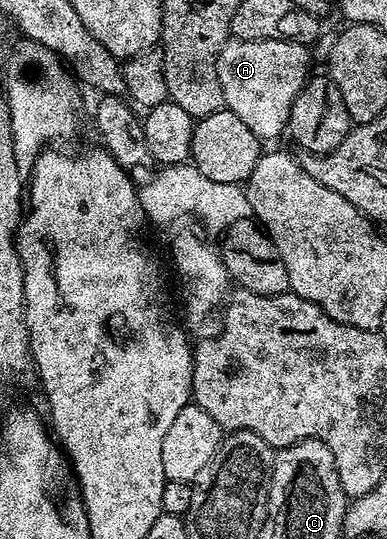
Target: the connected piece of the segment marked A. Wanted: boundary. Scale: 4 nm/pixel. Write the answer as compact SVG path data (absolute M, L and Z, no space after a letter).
M229 37L216 61L226 109L234 112L256 138L267 140L283 135L288 129L290 108L309 77L308 66L305 43Z

